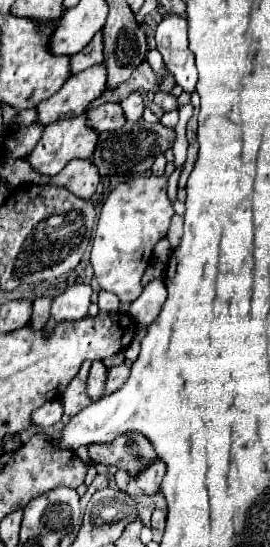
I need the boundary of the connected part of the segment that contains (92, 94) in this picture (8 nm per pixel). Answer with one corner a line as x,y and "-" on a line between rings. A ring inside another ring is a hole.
93,65
81,73
69,77
69,81
55,93
53,97
45,99
39,111
39,123
49,125
63,117
75,117
87,111
89,103
97,99
105,91
107,83
107,69
105,65

